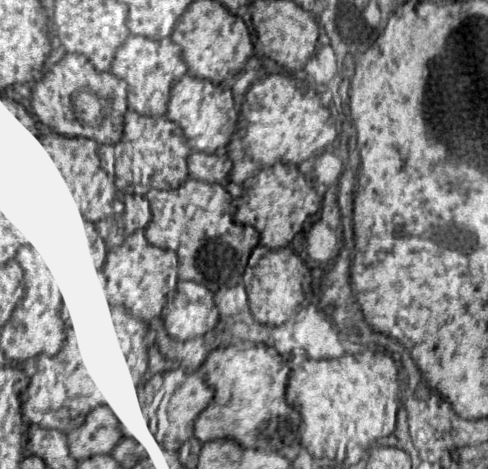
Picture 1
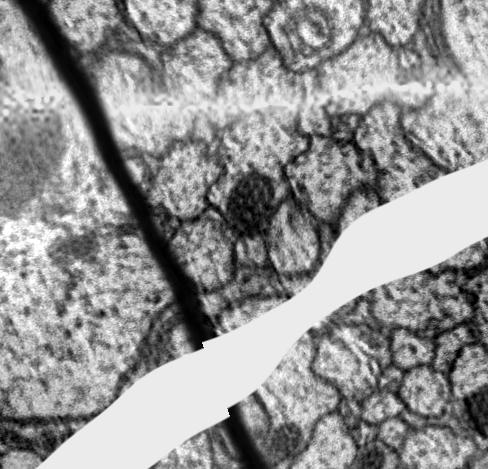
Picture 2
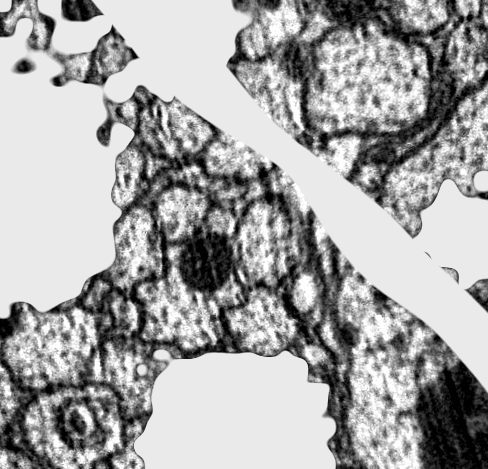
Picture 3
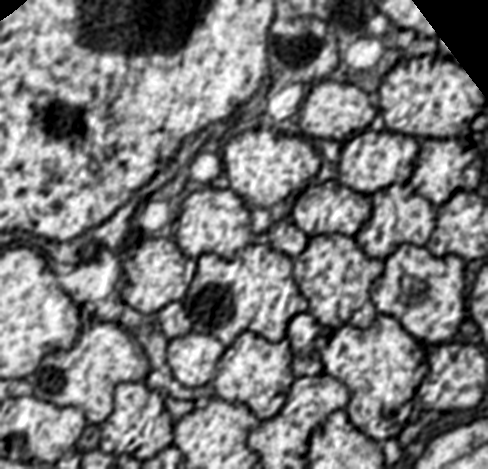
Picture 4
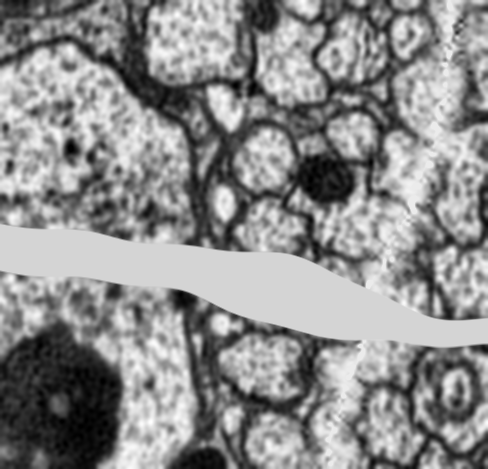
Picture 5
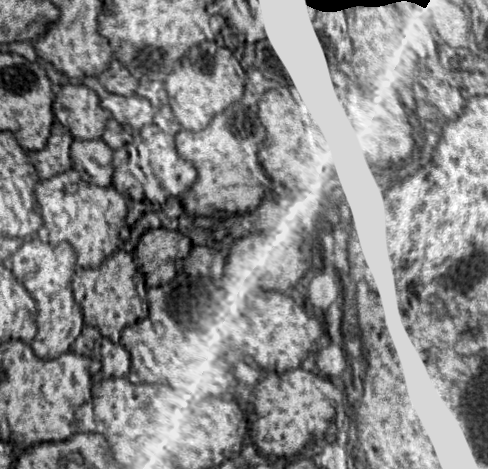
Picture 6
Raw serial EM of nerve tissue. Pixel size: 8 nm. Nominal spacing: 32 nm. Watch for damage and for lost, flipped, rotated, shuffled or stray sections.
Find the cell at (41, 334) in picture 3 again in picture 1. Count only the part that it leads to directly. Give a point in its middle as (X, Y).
(68, 174)

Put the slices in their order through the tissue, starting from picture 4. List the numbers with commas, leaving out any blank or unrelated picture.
4, 6, 1, 2, 3, 5

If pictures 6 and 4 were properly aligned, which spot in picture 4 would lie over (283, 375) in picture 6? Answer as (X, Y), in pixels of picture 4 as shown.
(244, 194)

